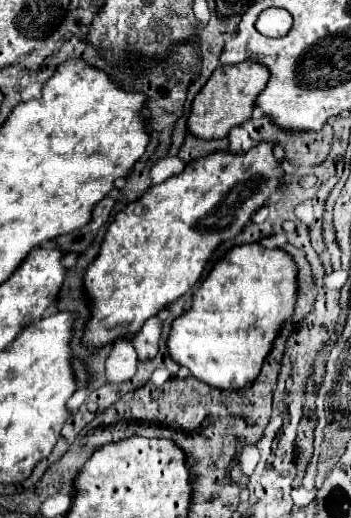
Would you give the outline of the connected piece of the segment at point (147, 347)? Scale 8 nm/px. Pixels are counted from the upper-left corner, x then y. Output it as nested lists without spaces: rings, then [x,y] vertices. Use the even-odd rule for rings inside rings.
[[[155,316],[149,318],[145,322],[145,326],[141,328],[141,332],[137,332],[133,336],[133,346],[135,346],[135,352],[137,352],[141,362],[153,360],[157,356],[159,336],[161,336],[161,320]]]

